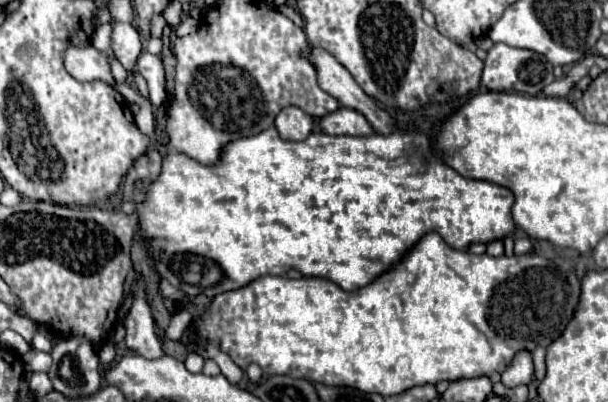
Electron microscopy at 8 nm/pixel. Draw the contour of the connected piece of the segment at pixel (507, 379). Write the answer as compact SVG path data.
M520 350L508 368L502 372L502 384L506 386L518 386L518 384L528 384L534 376L534 364L532 364L532 354L528 350Z

